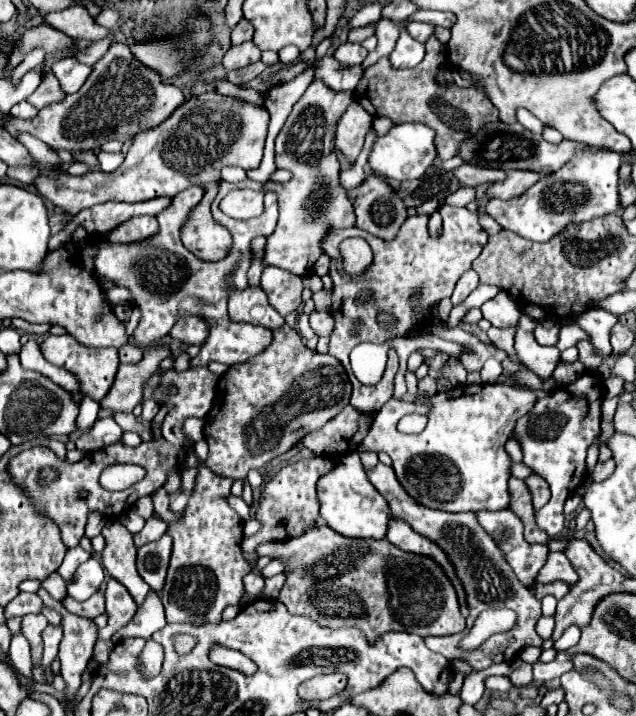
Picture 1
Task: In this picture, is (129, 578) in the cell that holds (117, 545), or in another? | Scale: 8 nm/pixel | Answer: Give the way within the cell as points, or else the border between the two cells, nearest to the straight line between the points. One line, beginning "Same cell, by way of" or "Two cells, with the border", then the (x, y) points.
Same cell, by way of (125, 561)

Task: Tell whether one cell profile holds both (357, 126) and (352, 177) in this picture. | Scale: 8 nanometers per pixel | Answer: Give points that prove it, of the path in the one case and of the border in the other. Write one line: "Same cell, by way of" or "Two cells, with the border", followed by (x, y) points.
Two cells, with the border (353, 163), (356, 162), (356, 159), (358, 159), (358, 157), (360, 156), (366, 137), (368, 136), (368, 133), (371, 130)

